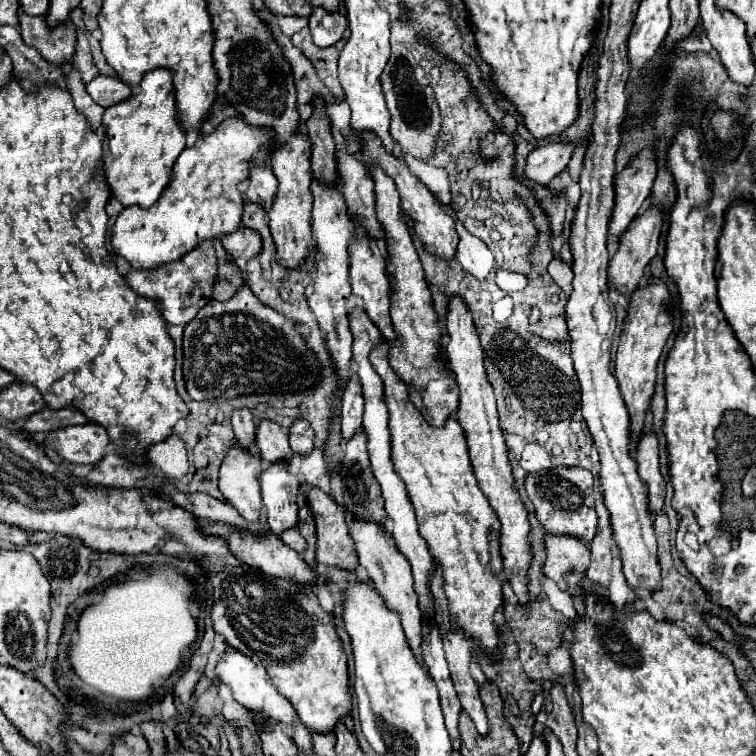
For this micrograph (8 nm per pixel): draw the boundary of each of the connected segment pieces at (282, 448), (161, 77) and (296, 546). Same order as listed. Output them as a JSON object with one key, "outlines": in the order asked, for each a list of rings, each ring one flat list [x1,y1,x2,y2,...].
{"outlines":[[[260,421,256,427,256,433,258,433,258,451,260,451,264,461,278,463,278,461,290,461,292,459,288,435,280,429,278,423]],[[168,69,146,73,138,95,132,95,132,89,118,77,104,75,98,75,94,81,90,81,86,91,100,107,108,107,102,119,106,133,102,169,106,159,106,183,110,189,110,199,118,199,124,207,138,205,148,209,158,201,162,189,168,185,172,165,186,147,184,129,176,119,176,91,172,85,172,73]],[[290,529,290,533,284,533,280,539,282,539,286,545,290,545,294,551,298,551,298,553,304,553,304,551,306,551,306,541,304,541,304,537,300,535,298,529]]]}

